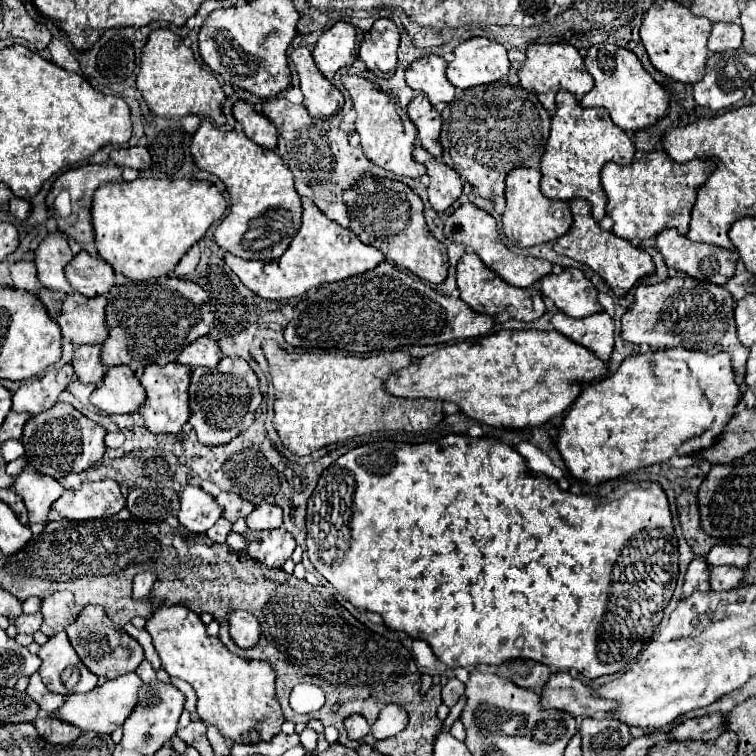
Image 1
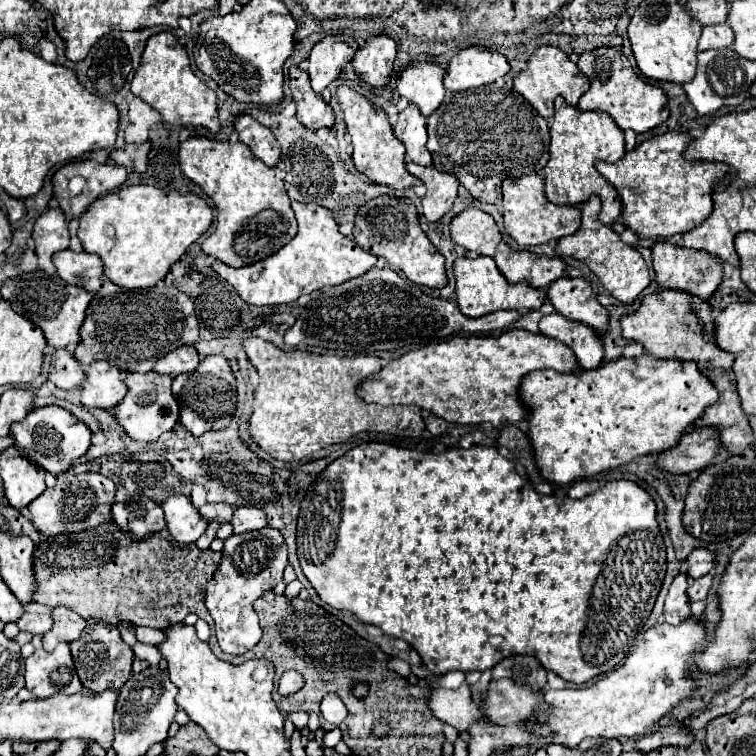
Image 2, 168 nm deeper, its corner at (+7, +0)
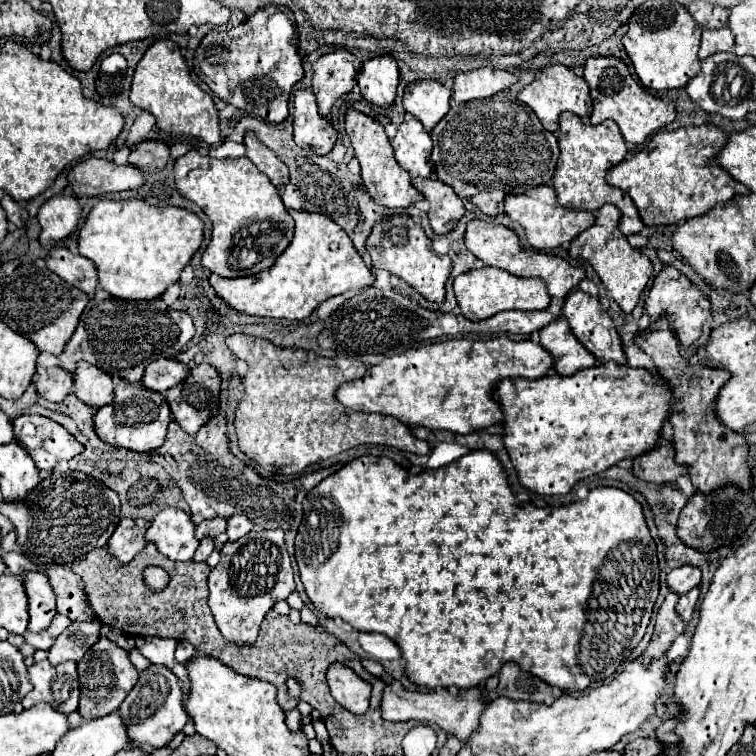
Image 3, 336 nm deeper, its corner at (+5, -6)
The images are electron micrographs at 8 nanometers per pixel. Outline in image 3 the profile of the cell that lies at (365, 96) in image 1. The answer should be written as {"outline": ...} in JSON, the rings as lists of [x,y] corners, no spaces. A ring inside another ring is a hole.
{"outline":[[[348,110],[346,134],[350,136],[354,156],[358,158],[358,162],[362,166],[364,186],[366,186],[368,194],[372,196],[372,200],[376,200],[376,204],[394,210],[394,208],[408,208],[416,200],[422,200],[422,194],[410,182],[410,174],[398,166],[398,162],[394,158],[394,150],[386,138],[384,128],[374,118],[370,118],[362,112],[356,112],[356,110]]]}

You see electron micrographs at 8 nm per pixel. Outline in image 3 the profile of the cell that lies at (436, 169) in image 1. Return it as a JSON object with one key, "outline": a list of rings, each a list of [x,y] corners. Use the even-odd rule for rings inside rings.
{"outline":[[[414,178],[414,188],[430,202],[428,218],[430,226],[436,234],[448,234],[454,224],[464,216],[464,202],[456,196],[456,192],[434,178]]]}

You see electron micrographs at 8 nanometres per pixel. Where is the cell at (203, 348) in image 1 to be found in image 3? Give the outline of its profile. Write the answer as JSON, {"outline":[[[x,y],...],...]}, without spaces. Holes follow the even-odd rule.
{"outline":[[[162,358],[162,360],[154,360],[146,366],[146,372],[144,372],[144,378],[142,378],[142,384],[154,392],[166,392],[170,390],[172,386],[176,386],[178,382],[182,382],[186,376],[188,376],[190,368],[182,362],[176,362],[176,360],[168,360],[168,358]]]}

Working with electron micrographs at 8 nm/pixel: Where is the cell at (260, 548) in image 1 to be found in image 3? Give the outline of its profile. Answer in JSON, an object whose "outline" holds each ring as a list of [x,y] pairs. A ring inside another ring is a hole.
{"outline":[[[252,530],[242,540],[226,542],[220,550],[220,562],[208,576],[210,610],[214,620],[226,636],[236,644],[252,644],[258,638],[258,628],[266,612],[278,600],[286,600],[296,584],[292,578],[290,556],[284,544],[282,530]]]}

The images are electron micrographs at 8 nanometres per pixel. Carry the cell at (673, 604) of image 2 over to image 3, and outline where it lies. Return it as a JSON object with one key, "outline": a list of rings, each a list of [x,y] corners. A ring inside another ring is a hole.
{"outline":[[[668,592],[668,596],[664,598],[664,602],[658,610],[652,640],[646,648],[646,652],[642,654],[642,664],[650,664],[652,660],[656,660],[664,652],[668,652],[672,642],[684,632],[684,622],[678,618],[678,614],[674,610],[676,602],[678,602],[678,596],[674,592]]]}

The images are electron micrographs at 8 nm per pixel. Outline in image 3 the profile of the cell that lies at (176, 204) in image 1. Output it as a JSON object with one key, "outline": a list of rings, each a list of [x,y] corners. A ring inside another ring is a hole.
{"outline":[[[100,200],[94,204],[84,226],[80,228],[78,248],[84,258],[94,262],[98,270],[98,284],[102,290],[110,292],[110,296],[122,300],[154,300],[160,298],[168,286],[178,282],[180,272],[202,244],[202,228],[204,224],[194,212],[176,206],[158,208],[146,204],[144,200]]]}

